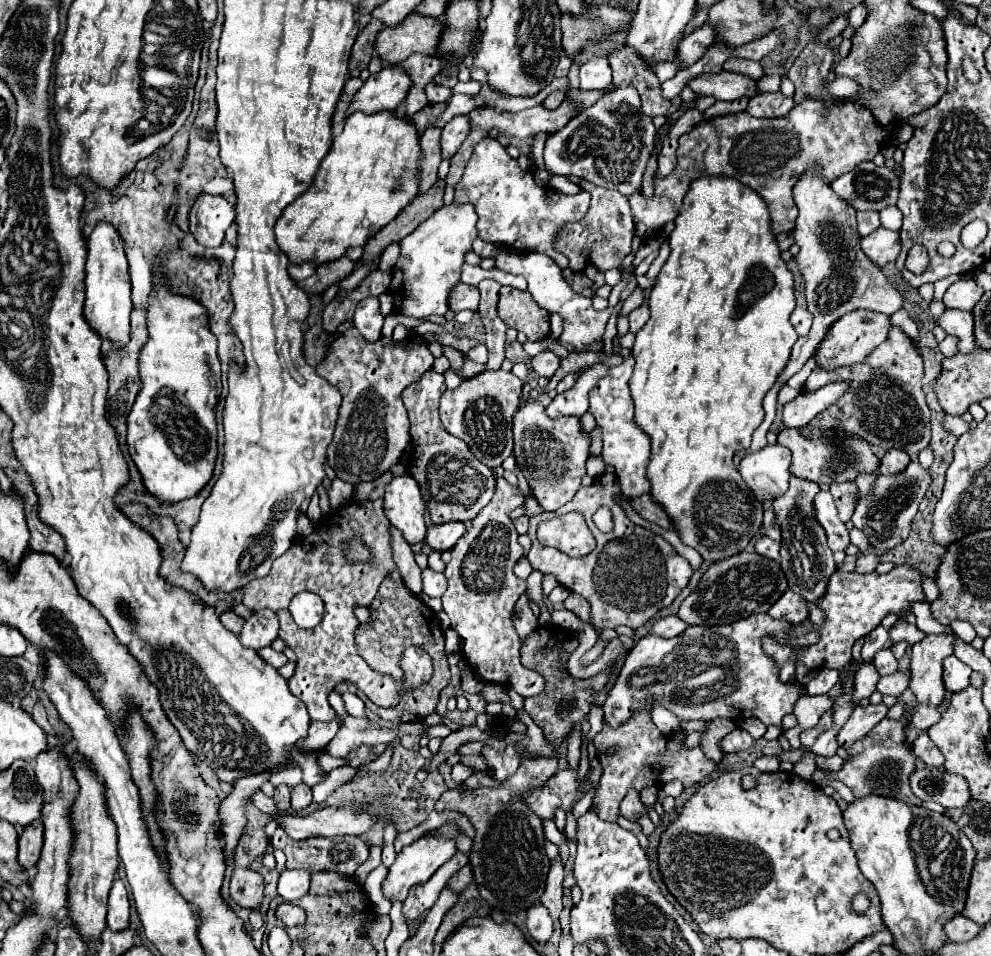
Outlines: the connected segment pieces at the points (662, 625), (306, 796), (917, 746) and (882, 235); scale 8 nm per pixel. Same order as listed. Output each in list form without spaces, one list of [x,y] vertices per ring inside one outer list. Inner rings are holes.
[[[665,616],[653,624],[651,632],[665,636],[665,638],[673,638],[673,636],[683,634],[687,628],[689,628],[689,624],[685,620],[681,620],[679,616]]]
[[[307,784],[295,786],[293,792],[291,792],[291,808],[295,812],[299,812],[299,810],[307,808],[309,804],[311,804],[311,788]]]
[[[921,734],[917,736],[917,740],[913,742],[913,754],[925,762],[925,766],[929,768],[943,768],[945,756],[941,754],[941,750],[933,744],[933,740],[929,738],[929,734]]]
[[[877,228],[875,232],[871,232],[869,236],[865,236],[861,240],[861,248],[871,260],[875,260],[879,266],[883,266],[899,256],[901,238],[899,238],[899,232],[895,232],[895,230]]]

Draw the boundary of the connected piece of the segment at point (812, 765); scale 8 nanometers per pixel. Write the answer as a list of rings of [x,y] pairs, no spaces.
[[[805,748],[805,754],[801,756],[799,762],[795,762],[793,772],[795,772],[797,776],[801,776],[803,780],[811,780],[811,774],[817,770],[817,762],[815,762],[815,758],[817,758],[817,754]]]

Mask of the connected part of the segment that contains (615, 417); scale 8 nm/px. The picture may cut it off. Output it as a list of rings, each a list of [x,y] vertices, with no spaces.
[[[629,356],[623,360],[623,364],[611,368],[611,372],[597,382],[597,386],[589,392],[589,412],[595,414],[597,426],[601,426],[603,430],[603,460],[615,468],[623,494],[637,498],[643,494],[651,494],[651,482],[647,478],[647,466],[651,460],[651,438],[643,432],[641,426],[635,424],[635,404],[629,392],[633,366],[635,360]]]

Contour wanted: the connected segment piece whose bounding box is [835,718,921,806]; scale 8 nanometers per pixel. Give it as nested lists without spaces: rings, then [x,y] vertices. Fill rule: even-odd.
[[[883,718],[865,736],[865,740],[859,740],[847,752],[851,754],[851,758],[845,760],[845,766],[835,774],[835,778],[841,780],[845,786],[849,786],[855,796],[867,796],[869,792],[877,792],[881,796],[897,798],[907,804],[915,804],[915,806],[921,804],[921,800],[917,800],[917,796],[911,792],[909,786],[909,776],[915,770],[915,756],[905,746],[903,724],[899,720]]]

